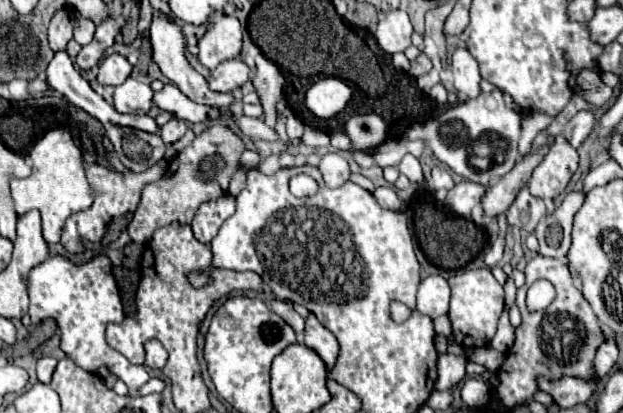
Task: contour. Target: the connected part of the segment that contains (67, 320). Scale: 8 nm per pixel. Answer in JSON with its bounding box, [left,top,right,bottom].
[28,255,150,393]

